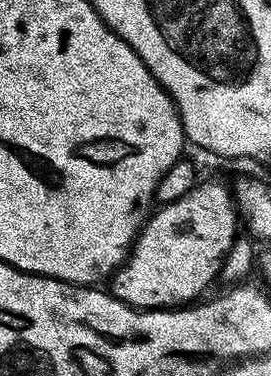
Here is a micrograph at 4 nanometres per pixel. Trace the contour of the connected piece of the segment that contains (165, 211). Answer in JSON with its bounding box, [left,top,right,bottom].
[110,184,237,308]

